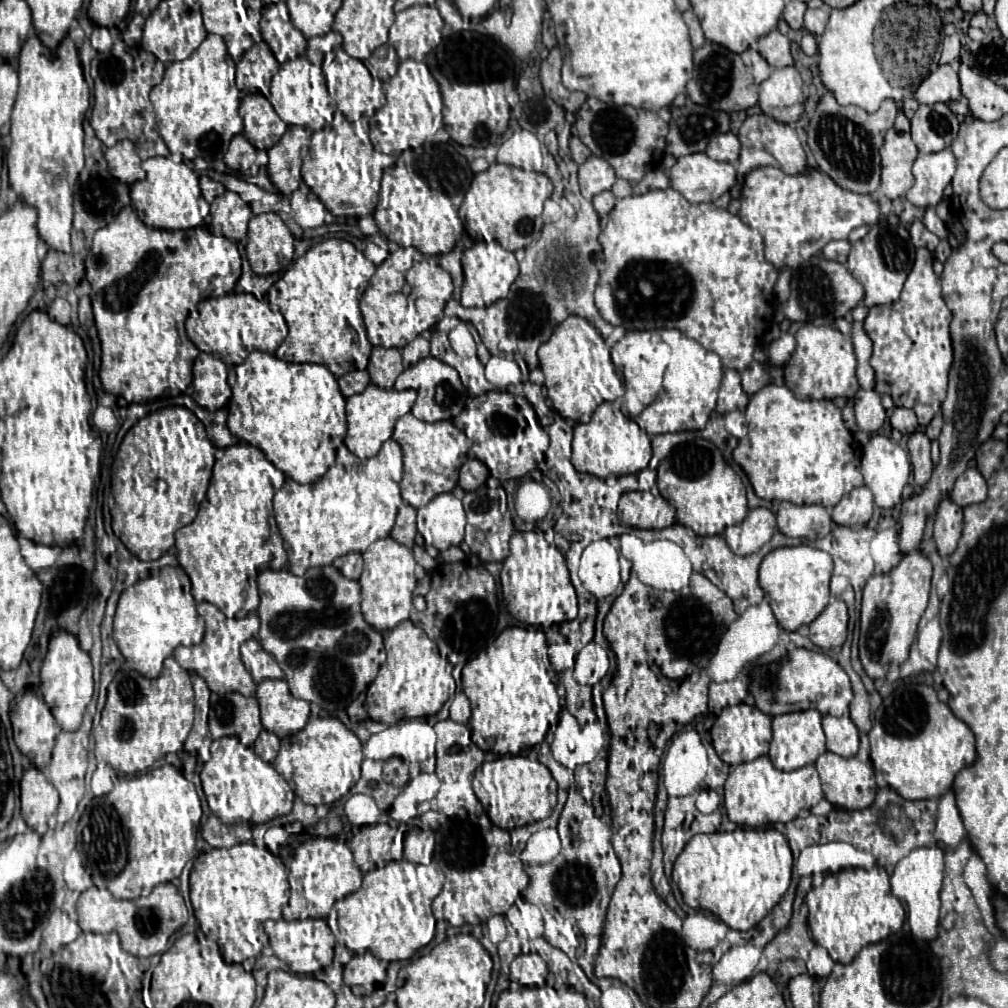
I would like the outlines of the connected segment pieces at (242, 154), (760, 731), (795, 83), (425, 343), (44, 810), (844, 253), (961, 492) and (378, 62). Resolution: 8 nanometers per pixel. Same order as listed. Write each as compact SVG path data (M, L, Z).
M236 135L230 141L230 149L224 155L224 163L232 169L238 171L242 175L256 175L258 173L258 165L256 165L256 149L242 137Z
M746 703L726 707L722 713L716 717L712 729L712 745L718 753L718 757L728 763L728 765L740 765L746 761L754 761L756 757L768 755L768 743L772 739L772 717L762 713L758 707L750 707Z
M794 67L774 69L772 75L760 85L762 113L778 123L798 123L804 115L802 77Z
M418 335L410 345L406 345L402 349L402 359L404 359L404 367L410 367L414 363L418 363L420 359L430 355L430 341L422 335Z
M30 767L24 771L20 781L20 799L24 821L38 835L44 835L48 829L48 817L56 813L60 801L58 791L40 769Z
M848 239L830 241L830 243L824 247L824 257L826 257L826 259L832 259L832 261L838 261L838 263L846 263L850 249L852 249L852 243L850 243Z
M966 469L966 473L958 477L950 499L960 507L968 507L974 503L982 503L986 499L986 493L988 487L982 473L978 469Z
M386 43L386 45L378 47L378 49L370 55L370 59L367 59L364 63L373 78L388 81L390 77L396 75L396 69L398 69L400 59L398 59L394 47Z

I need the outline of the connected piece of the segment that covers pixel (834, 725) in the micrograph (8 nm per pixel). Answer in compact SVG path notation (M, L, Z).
M824 715L822 727L824 727L824 733L826 733L828 751L832 751L840 757L854 757L858 753L858 747L860 747L858 729L850 721L848 715L844 715L844 717Z

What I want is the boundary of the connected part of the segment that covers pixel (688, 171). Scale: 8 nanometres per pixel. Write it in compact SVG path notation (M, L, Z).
M690 153L680 157L668 177L670 185L690 203L716 201L736 185L734 165L714 161L706 153Z

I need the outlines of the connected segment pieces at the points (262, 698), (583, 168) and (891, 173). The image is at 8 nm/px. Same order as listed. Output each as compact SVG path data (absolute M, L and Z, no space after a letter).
M266 679L258 683L256 699L266 731L278 737L286 737L306 727L310 717L310 703L292 697L284 679Z
M590 157L586 163L580 165L578 171L578 181L580 181L580 191L584 199L592 199L594 195L610 189L616 181L614 169L600 157Z
M902 111L898 113L890 133L886 133L886 141L880 149L880 155L882 155L880 191L890 199L902 197L914 185L914 175L910 169L918 155L918 149L910 139L910 121Z

